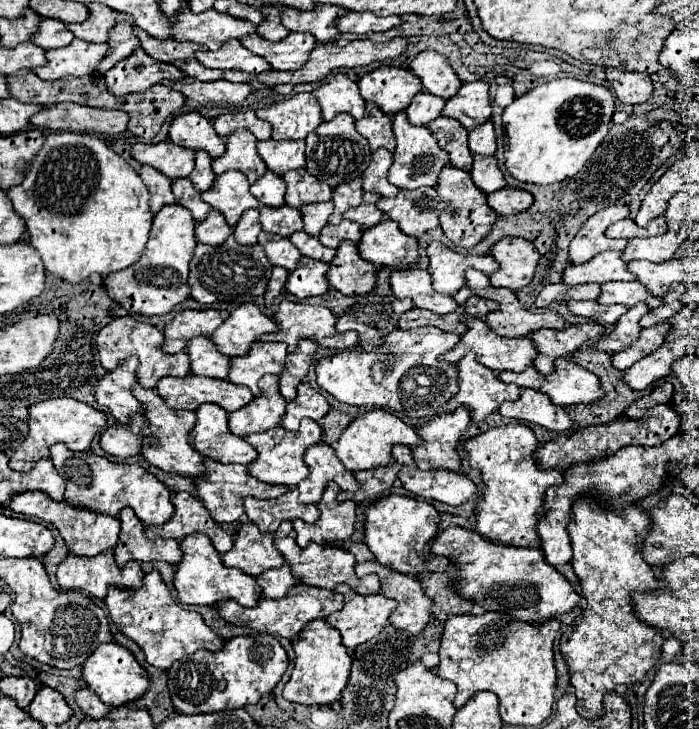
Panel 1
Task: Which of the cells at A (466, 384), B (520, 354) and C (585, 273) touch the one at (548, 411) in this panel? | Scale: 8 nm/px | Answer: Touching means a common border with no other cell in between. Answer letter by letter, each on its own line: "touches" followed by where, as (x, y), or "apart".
A: touches (509, 400)
B: apart
C: apart

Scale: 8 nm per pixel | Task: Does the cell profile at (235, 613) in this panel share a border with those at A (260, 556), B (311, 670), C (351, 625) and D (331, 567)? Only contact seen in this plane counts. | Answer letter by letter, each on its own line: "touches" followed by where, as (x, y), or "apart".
A: apart
B: touches (306, 624)
C: touches (343, 602)
D: touches (316, 586)

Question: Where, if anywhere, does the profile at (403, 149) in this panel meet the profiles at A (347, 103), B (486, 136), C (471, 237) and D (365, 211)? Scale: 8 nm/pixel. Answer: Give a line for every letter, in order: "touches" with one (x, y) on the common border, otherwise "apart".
A: apart
B: apart
C: touches (438, 175)
D: apart

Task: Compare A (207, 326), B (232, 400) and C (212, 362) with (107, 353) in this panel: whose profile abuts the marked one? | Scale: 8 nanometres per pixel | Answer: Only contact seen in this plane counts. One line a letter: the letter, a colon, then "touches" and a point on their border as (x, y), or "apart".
A: touches (165, 351)
B: touches (170, 375)
C: touches (189, 360)

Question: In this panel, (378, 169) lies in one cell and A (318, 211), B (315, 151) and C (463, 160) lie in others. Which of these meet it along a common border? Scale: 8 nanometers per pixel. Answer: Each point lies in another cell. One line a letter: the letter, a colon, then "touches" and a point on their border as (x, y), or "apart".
A: apart
B: touches (368, 164)
C: apart

